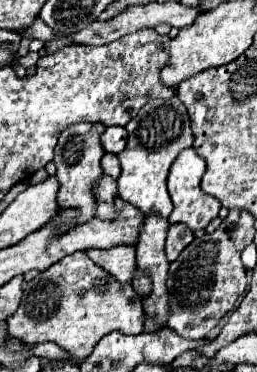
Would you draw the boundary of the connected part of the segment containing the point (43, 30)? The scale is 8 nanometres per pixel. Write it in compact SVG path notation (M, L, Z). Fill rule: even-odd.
M35 20L33 22L33 26L29 28L29 30L25 30L25 32L21 32L23 36L33 36L33 38L39 38L39 40L43 40L43 42L47 42L47 40L53 40L53 38L59 38L59 36L55 36L53 34L53 30L43 22L43 20Z

